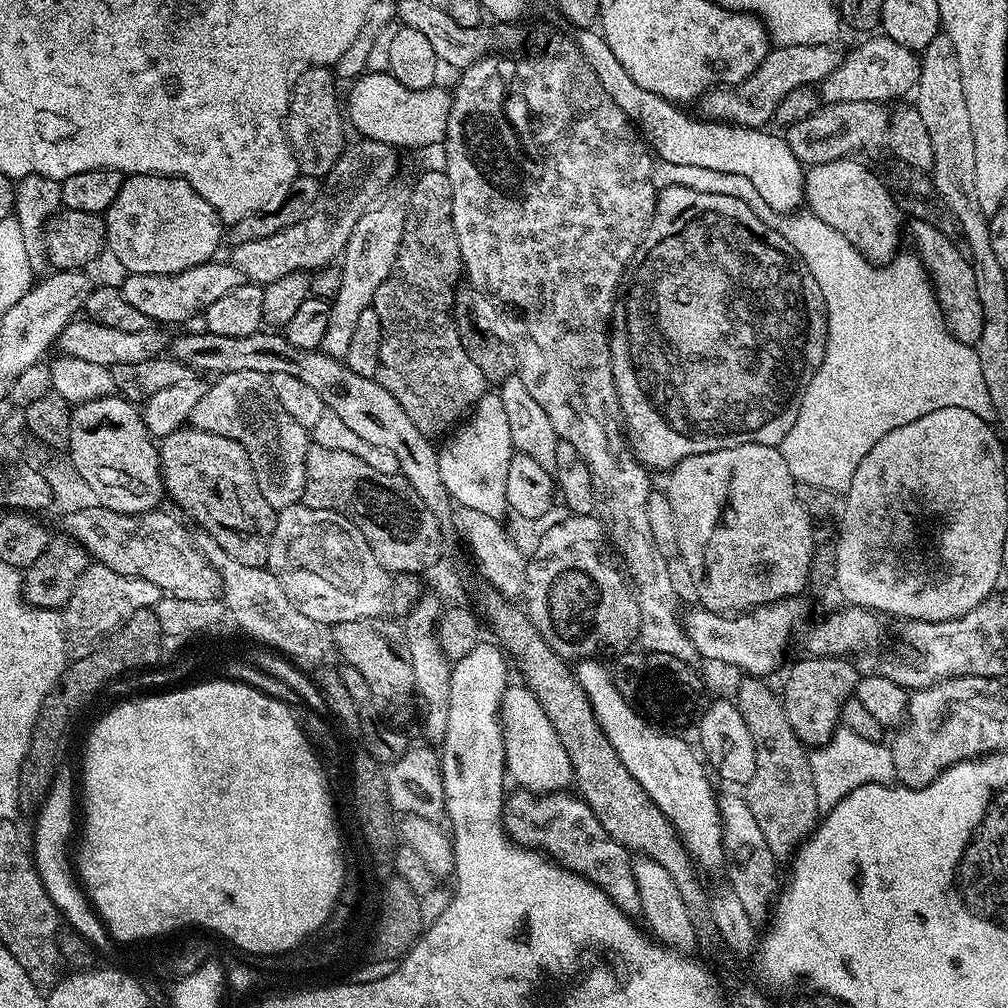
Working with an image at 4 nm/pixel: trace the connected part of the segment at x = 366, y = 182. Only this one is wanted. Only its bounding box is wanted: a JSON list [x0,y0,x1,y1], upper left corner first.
[231,138,396,286]

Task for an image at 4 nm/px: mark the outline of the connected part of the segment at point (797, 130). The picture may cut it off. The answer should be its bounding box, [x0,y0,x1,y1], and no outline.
[786,101,890,166]

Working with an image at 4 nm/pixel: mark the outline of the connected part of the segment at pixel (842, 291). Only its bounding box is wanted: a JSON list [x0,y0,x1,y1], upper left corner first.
[652,162,996,480]

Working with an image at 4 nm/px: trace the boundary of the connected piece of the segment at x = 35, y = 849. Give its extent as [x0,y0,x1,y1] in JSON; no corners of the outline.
[30,762,110,950]

